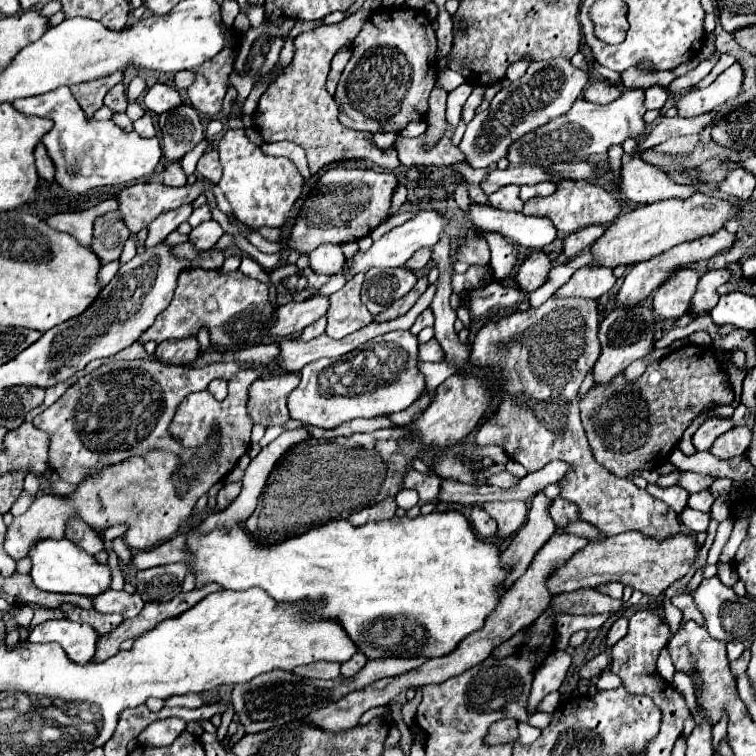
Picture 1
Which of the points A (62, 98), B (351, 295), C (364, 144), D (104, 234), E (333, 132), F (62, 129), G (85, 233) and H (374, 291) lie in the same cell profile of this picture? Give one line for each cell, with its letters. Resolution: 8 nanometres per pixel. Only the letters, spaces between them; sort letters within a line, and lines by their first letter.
A F
B
C E
D
G
H

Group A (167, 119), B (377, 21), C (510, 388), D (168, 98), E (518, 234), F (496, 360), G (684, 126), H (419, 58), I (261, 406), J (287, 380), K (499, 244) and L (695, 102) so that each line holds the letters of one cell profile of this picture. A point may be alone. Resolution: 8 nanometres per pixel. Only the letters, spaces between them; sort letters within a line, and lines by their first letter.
A
B H
C F
D
E
G
I J
K
L

